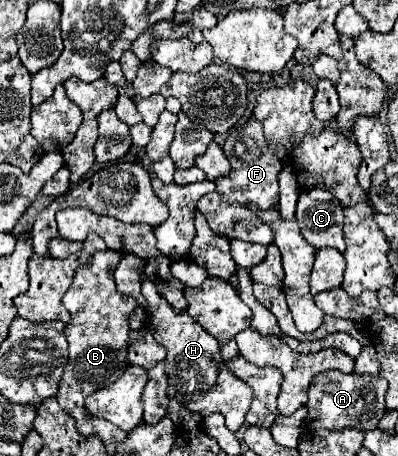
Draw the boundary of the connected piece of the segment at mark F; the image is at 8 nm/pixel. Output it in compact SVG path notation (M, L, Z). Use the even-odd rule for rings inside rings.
M250 118L244 126L230 132L222 150L232 162L232 170L226 178L218 180L216 192L210 192L198 200L198 210L206 216L208 226L214 228L214 232L218 232L220 236L228 240L242 238L268 246L274 240L272 230L258 220L256 210L244 210L242 204L250 204L256 208L274 208L278 204L278 174L282 172L284 164L278 156L274 156L274 152L270 152L262 134L262 124L256 118ZM236 144L246 144L246 152L242 154L242 158L238 158Z

